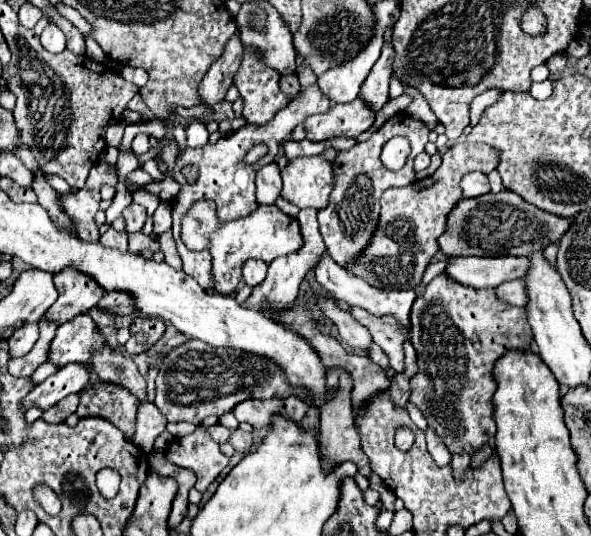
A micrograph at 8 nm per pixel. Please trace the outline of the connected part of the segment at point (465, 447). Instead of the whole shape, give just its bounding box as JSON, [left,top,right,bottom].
[410,275,532,455]

